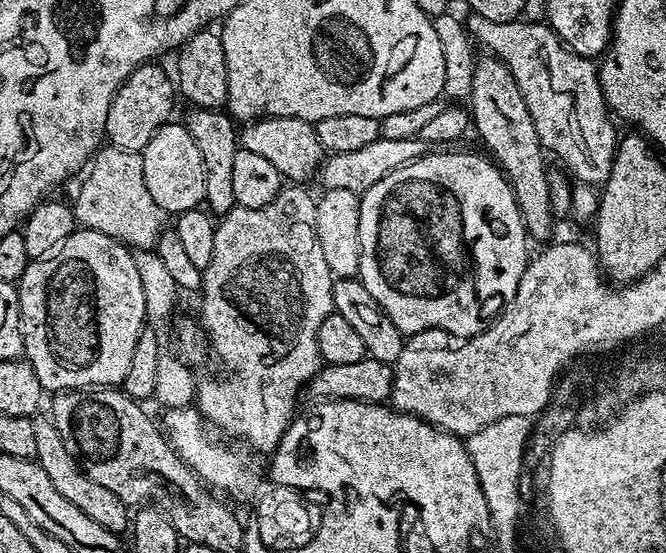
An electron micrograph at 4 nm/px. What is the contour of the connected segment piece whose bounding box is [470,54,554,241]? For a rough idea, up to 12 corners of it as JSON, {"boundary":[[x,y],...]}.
{"boundary":[[475,57],[470,120],[508,178],[527,235],[554,230],[524,96]]}

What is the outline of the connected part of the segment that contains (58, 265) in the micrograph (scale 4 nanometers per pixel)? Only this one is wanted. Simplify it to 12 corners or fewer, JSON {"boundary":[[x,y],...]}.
{"boundary":[[74,230],[18,282],[41,389],[123,385],[135,255]]}

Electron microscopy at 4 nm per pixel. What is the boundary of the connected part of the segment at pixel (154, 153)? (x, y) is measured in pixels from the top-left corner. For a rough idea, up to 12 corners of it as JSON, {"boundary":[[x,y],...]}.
{"boundary":[[185,125],[144,148],[146,190],[161,213],[201,207],[202,154]]}

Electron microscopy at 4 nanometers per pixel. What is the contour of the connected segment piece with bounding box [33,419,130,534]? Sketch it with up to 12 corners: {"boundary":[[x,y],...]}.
{"boundary":[[51,419],[33,423],[36,463],[98,526],[130,528],[120,492],[86,476]]}

